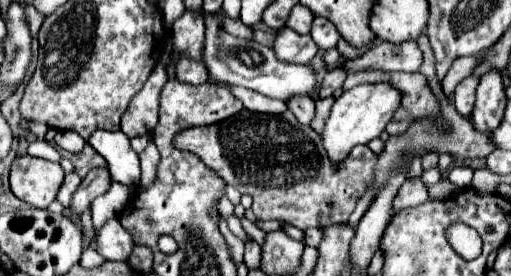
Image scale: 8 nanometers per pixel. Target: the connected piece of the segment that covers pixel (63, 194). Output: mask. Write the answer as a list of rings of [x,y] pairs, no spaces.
[[[76,172],[66,174],[63,180],[63,183],[57,193],[56,199],[63,205],[64,207],[64,215],[69,217],[71,221],[81,230],[82,233],[82,240],[83,240],[83,247],[86,250],[89,246],[85,235],[84,235],[84,228],[81,223],[80,218],[77,216],[73,216],[71,210],[69,210],[69,204],[71,202],[71,196],[73,192],[78,188],[79,184],[81,183],[82,179]]]

